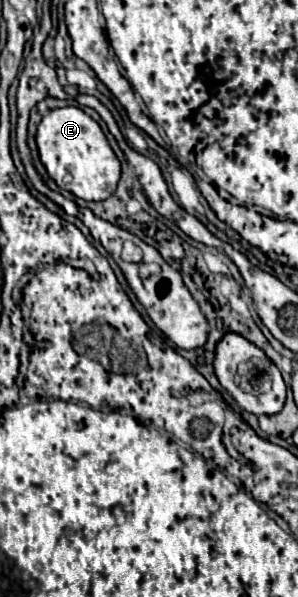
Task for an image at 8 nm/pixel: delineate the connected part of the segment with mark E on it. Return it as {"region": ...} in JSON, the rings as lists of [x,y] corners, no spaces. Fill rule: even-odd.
{"region":[[[80,107],[50,111],[38,125],[36,143],[42,165],[60,189],[66,189],[84,201],[104,201],[114,195],[120,181],[120,161],[108,145],[100,125]]]}

